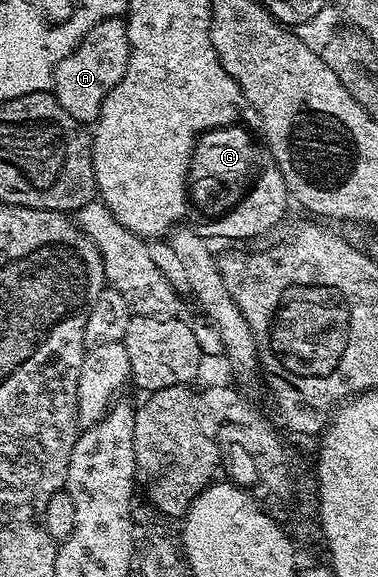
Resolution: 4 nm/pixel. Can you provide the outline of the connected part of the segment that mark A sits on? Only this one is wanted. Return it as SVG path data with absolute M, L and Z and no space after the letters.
M122 18L103 19L55 67L53 94L56 101L69 113L69 117L84 125L94 124L101 113L101 105L105 97L125 77L125 69L129 65L129 33L127 24Z

